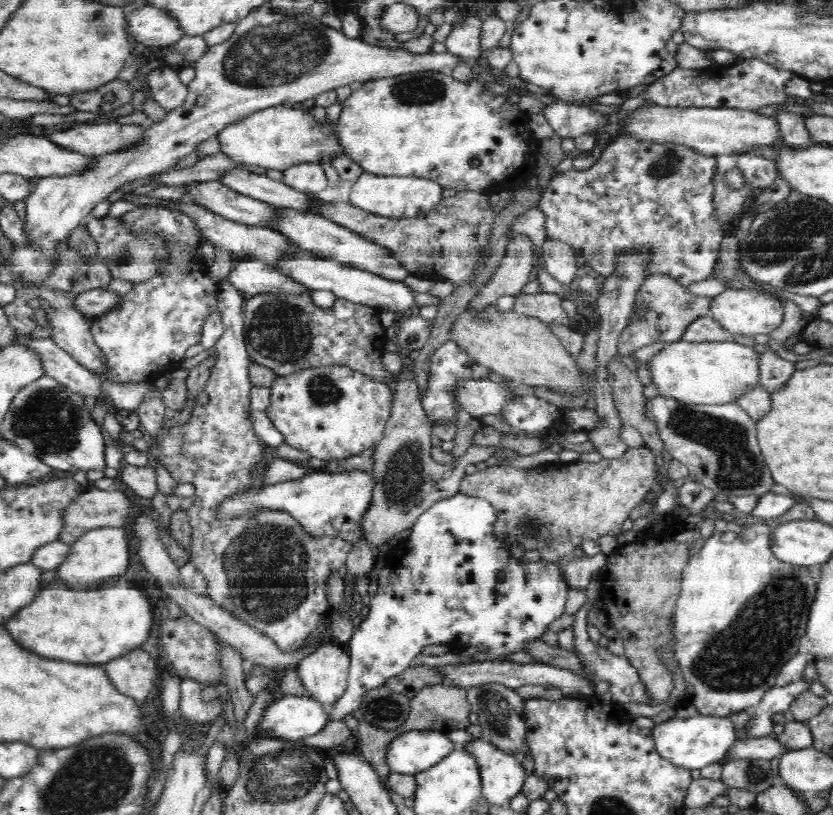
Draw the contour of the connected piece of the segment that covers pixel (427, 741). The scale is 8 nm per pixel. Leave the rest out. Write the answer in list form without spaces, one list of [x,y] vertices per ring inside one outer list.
[[[410,730],[393,739],[386,752],[386,765],[400,774],[428,770],[456,749],[446,734],[434,730]]]

